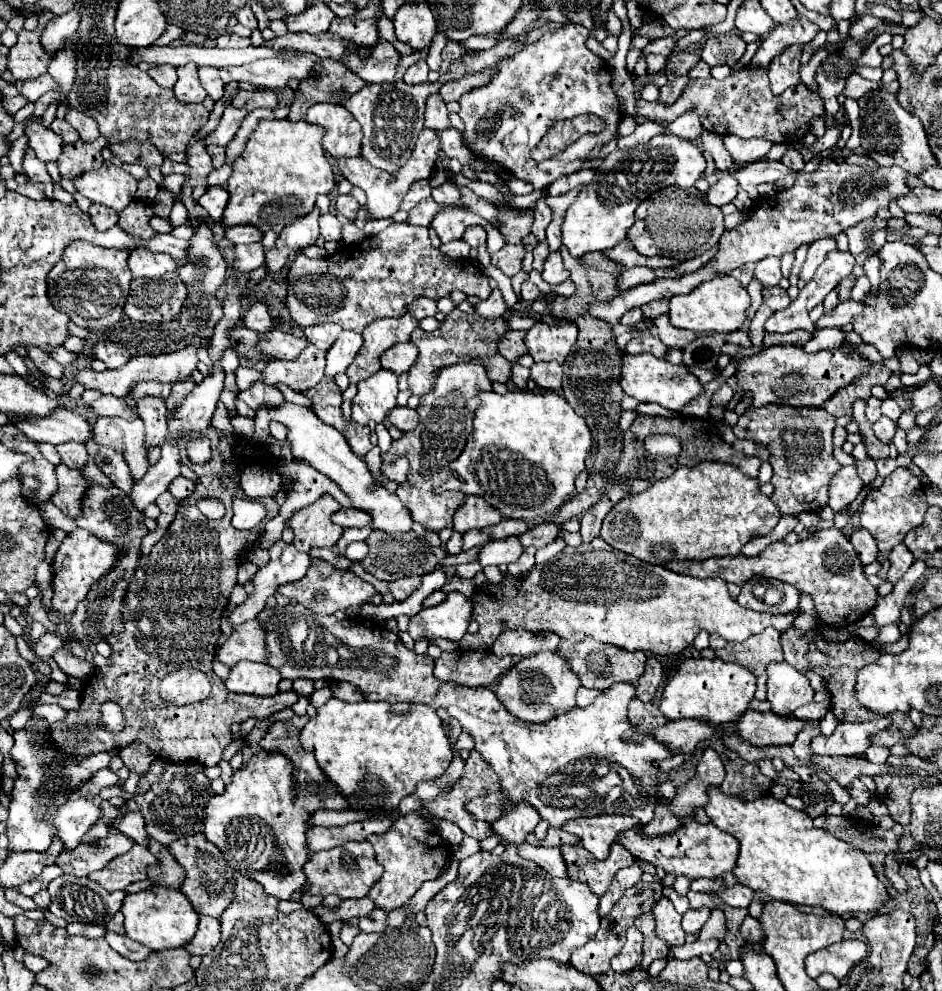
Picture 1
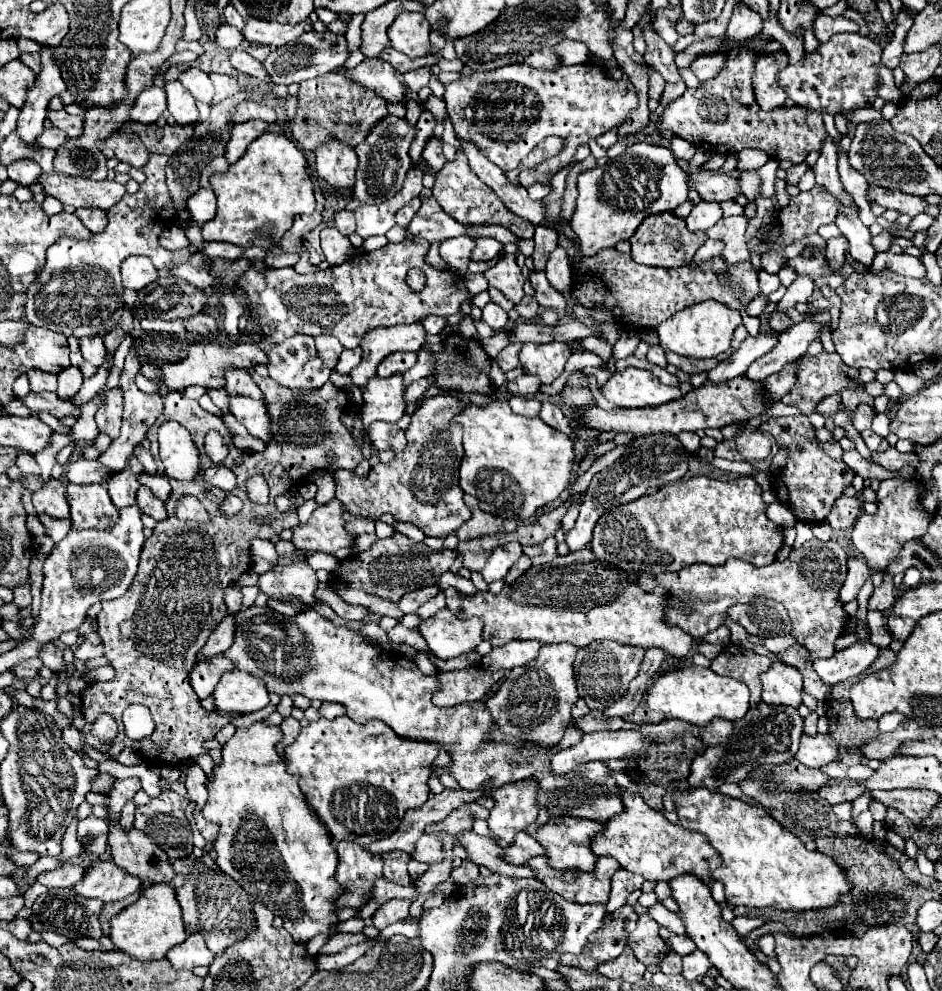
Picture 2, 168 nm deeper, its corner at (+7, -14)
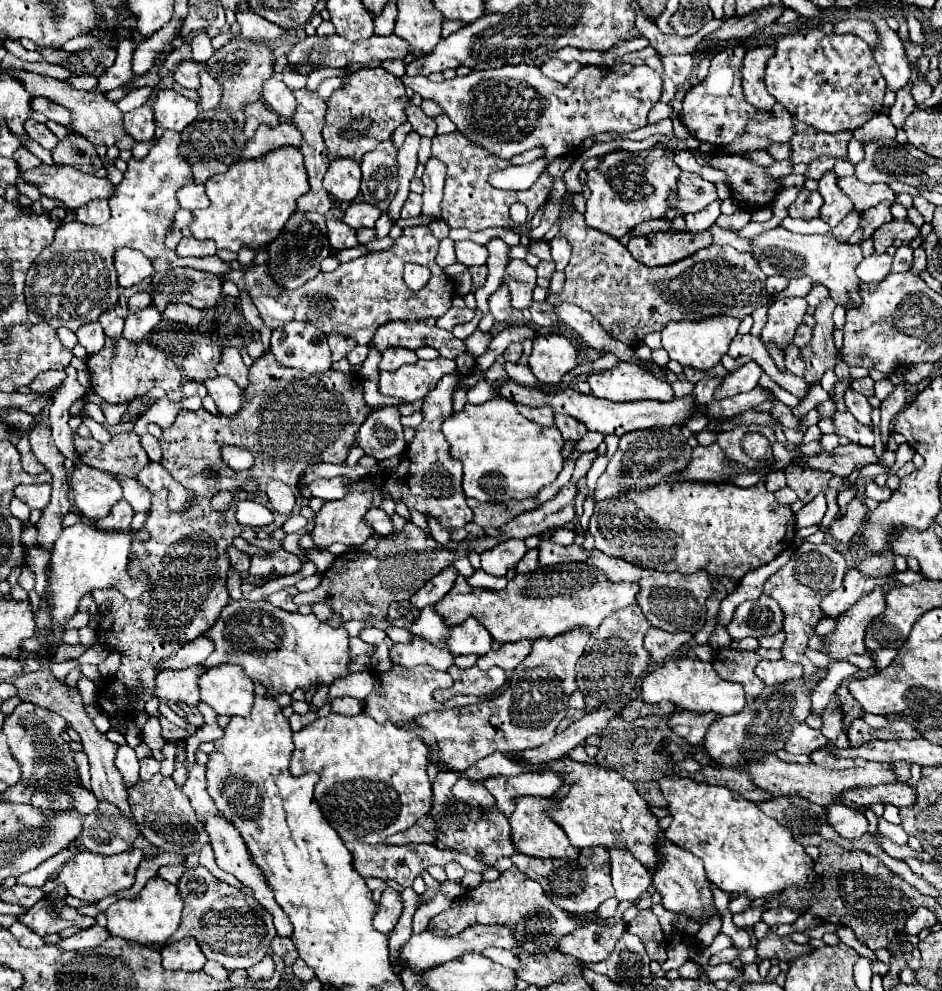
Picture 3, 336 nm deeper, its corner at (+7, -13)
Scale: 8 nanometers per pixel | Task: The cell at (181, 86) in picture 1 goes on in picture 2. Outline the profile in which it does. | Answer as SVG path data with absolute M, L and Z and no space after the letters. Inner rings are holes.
M179 80L167 82L165 92L167 92L167 110L171 112L171 116L175 118L177 124L185 126L185 124L199 122L195 98L183 88L183 84Z

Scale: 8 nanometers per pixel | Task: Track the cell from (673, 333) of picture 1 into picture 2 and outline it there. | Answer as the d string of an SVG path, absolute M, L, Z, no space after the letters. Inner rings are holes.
M667 352L667 360L669 360L669 364L677 366L685 374L709 372L713 366L717 366L717 360L713 360L713 358L709 358L709 360L695 360L695 358L681 358L681 356L671 354L671 352Z

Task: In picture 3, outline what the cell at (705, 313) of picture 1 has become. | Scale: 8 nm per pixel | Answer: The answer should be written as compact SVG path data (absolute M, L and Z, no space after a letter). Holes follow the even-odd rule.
M725 315L705 317L701 321L697 321L697 319L693 319L693 321L691 319L669 321L665 325L665 329L661 331L661 345L669 353L669 357L679 361L681 365L689 365L689 367L695 367L695 369L711 369L727 353L729 343L737 335L739 323L741 323L739 319L725 317Z

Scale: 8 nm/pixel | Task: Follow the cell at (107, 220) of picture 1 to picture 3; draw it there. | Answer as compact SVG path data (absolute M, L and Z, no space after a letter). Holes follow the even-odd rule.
M89 201L87 205L79 207L75 213L77 213L79 223L101 225L109 219L109 205L107 205L107 201Z

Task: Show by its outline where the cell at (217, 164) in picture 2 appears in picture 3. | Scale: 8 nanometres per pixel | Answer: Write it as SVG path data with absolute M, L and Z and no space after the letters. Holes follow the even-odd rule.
M203 161L203 163L195 163L193 167L193 179L195 183L205 183L211 175L217 175L221 171L225 171L227 165L221 163L221 161Z

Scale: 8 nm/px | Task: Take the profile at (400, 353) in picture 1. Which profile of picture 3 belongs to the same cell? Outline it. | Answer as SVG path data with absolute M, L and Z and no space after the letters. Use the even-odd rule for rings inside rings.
M387 349L381 357L379 369L381 371L395 371L405 363L417 363L417 355L409 349Z

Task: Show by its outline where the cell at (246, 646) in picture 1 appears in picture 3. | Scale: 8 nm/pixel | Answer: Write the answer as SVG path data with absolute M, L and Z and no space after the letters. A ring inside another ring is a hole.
M193 665L189 669L163 669L157 673L157 697L163 701L185 701L197 705L199 677L209 671L205 665Z

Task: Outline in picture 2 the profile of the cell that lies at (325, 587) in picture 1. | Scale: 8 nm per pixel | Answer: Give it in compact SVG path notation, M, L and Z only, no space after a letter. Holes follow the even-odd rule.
M307 562L277 566L277 568L261 574L257 586L267 596L281 598L281 596L291 594L291 596L303 600L307 608L317 604L317 600L313 598L313 592L317 588L317 576Z

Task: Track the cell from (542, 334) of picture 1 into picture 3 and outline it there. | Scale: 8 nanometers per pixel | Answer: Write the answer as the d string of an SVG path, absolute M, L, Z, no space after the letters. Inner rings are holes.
M561 333L539 335L533 339L529 367L541 383L557 383L577 365L577 347Z

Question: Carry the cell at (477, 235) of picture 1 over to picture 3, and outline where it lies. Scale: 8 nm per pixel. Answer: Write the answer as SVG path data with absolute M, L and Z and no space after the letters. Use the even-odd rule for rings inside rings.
M495 237L495 239L491 239L485 247L487 247L487 251L489 251L489 259L487 259L489 277L486 278L485 285L475 291L475 299L477 299L477 309L475 309L475 313L481 313L483 317L489 313L489 297L491 297L501 285L505 273L505 265L509 263L509 259L507 259L507 249L509 249L509 245L507 245L503 239Z

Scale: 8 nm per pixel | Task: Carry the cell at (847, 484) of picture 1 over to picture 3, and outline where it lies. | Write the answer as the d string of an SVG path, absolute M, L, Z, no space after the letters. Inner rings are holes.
M853 499L853 501L847 505L845 513L831 523L829 533L831 533L837 541L847 543L847 541L851 541L851 537L853 537L855 533L859 533L861 525L865 523L865 517L867 517L867 507L865 507L859 499Z

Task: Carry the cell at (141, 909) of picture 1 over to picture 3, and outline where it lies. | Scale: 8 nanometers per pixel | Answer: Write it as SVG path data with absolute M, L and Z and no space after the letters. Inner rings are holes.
M153 877L147 881L145 889L135 899L119 899L107 907L105 911L107 931L109 935L117 935L139 945L161 947L177 931L181 921L181 911L183 911L183 899L179 895L177 885L171 885L159 877Z

